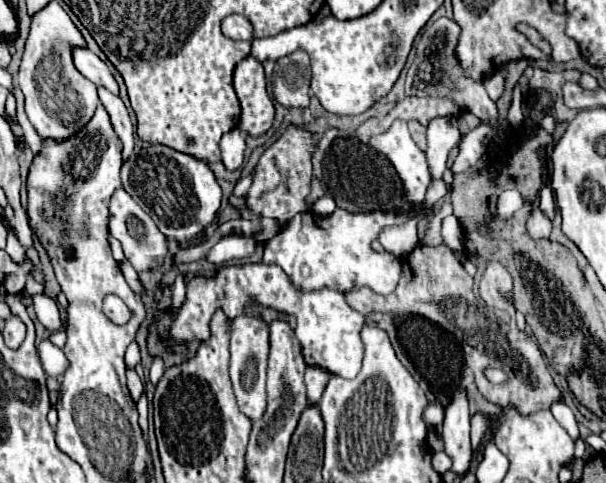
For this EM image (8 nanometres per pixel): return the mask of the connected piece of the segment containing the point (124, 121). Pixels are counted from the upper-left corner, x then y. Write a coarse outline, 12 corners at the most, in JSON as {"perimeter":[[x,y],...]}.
{"perimeter":[[98,87],[100,101],[110,115],[124,151],[134,153],[134,127],[120,97]]}

